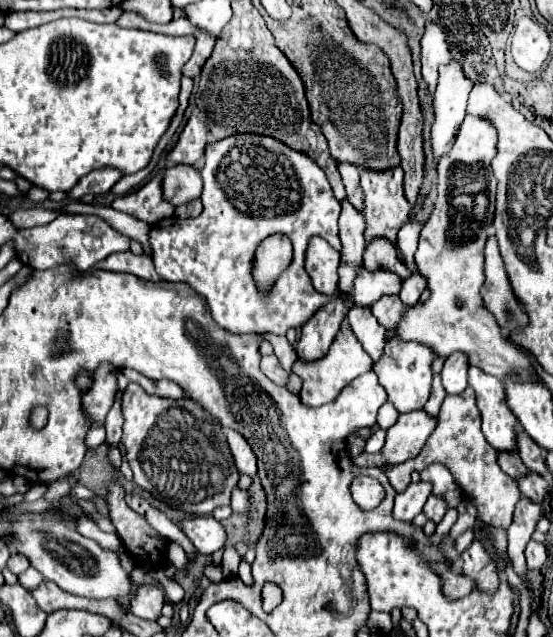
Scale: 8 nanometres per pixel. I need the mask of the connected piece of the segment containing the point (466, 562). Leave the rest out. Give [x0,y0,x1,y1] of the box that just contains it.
[461,541,499,593]

